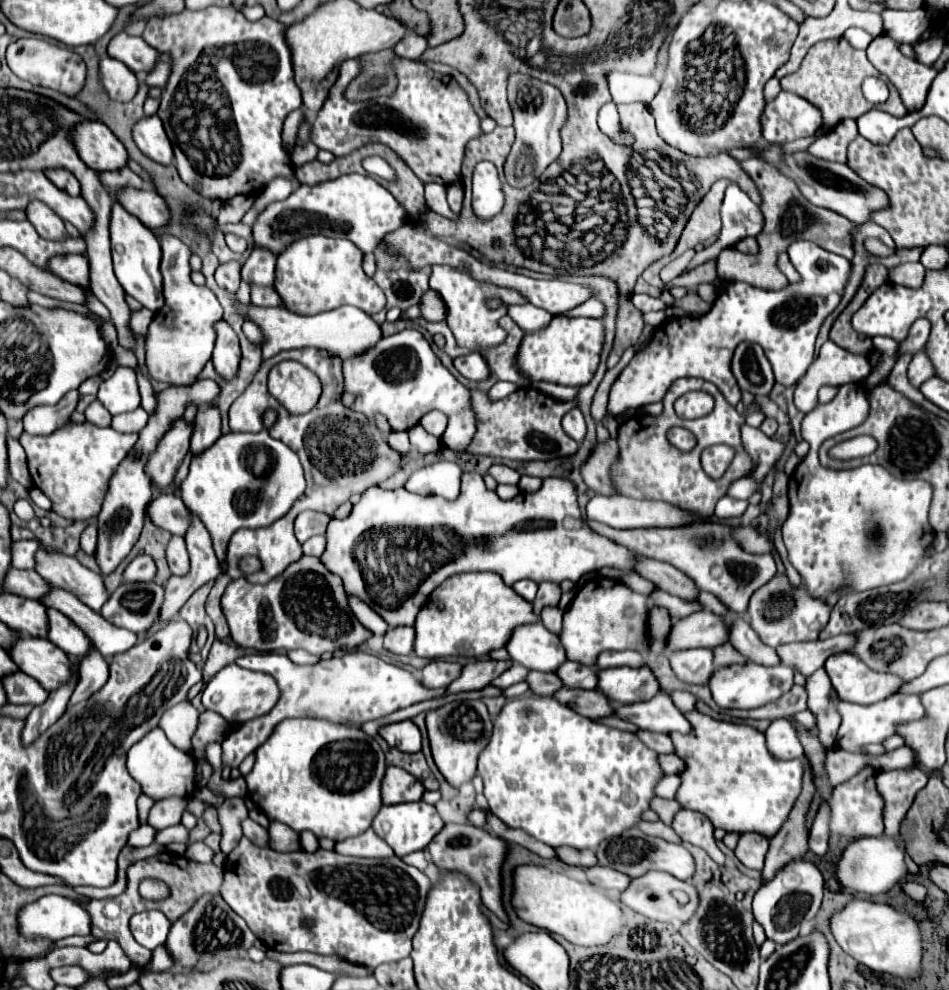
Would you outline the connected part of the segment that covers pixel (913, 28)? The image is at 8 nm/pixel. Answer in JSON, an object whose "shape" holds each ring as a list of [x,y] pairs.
{"shape":[[[884,9],[880,13],[882,17],[882,33],[894,41],[902,43],[914,43],[920,39],[924,29],[930,25],[926,21],[924,9],[916,11],[894,11],[894,9]]]}

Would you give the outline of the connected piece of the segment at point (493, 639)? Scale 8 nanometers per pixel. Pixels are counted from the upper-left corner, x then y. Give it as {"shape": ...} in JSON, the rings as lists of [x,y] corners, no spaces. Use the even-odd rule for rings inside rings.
{"shape":[[[458,573],[448,577],[442,585],[438,585],[434,593],[428,597],[426,605],[420,609],[416,617],[416,625],[414,625],[416,629],[414,653],[426,659],[440,659],[448,655],[480,657],[492,649],[504,647],[514,627],[536,623],[536,621],[538,617],[534,617],[532,603],[522,599],[512,587],[506,587],[498,573]]]}

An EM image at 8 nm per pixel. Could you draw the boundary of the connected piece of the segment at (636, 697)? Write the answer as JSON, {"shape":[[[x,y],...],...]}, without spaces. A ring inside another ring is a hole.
{"shape":[[[612,667],[598,669],[598,689],[608,697],[610,703],[638,703],[648,701],[660,691],[660,685],[648,667]]]}

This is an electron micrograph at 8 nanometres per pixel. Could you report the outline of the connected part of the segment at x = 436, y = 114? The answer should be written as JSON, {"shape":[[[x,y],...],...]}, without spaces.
{"shape":[[[400,59],[394,63],[398,75],[398,89],[394,97],[376,97],[366,103],[350,103],[344,99],[342,91],[348,81],[360,73],[356,61],[344,61],[340,65],[338,79],[328,91],[322,109],[312,123],[312,143],[318,149],[326,149],[336,157],[348,155],[352,149],[360,147],[368,139],[378,139],[380,143],[394,149],[396,155],[418,175],[422,183],[448,185],[460,175],[460,165],[464,159],[466,143],[480,133],[480,119],[470,109],[466,93],[446,77],[440,81],[434,71],[424,63],[414,63]]]}

